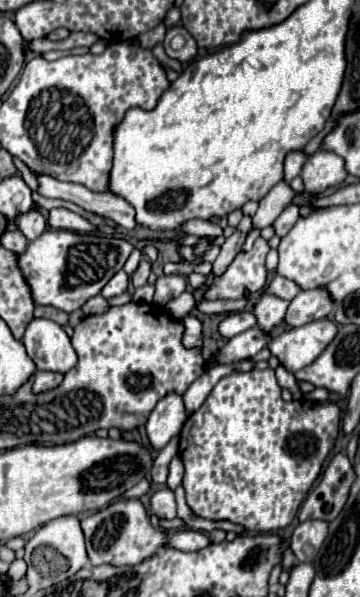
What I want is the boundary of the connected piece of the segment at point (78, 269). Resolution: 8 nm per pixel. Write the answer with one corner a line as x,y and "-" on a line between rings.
48,228
46,234
40,234
34,242
28,242
28,248
18,254
18,268
30,286
34,304
54,306
70,314
82,308
86,300
100,294
102,286
106,286
106,282
122,270
132,250
134,246
120,238
100,238

